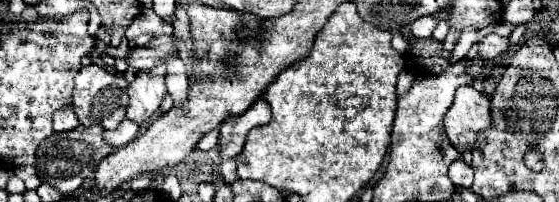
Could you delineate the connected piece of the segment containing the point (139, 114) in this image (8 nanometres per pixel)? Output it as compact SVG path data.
M159 63L159 71L139 71L137 79L129 85L129 107L127 119L137 125L149 123L157 113L167 95L166 67Z

